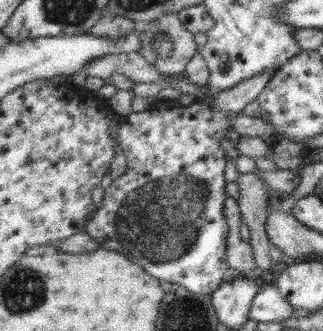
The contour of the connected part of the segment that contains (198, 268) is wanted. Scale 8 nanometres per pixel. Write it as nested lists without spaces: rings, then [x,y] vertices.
[[[275,72],[261,74],[241,81],[229,90],[212,95],[209,101],[193,102],[183,106],[175,102],[159,102],[141,112],[132,111],[118,122],[118,144],[126,157],[126,171],[112,181],[104,190],[101,206],[89,217],[85,225],[95,242],[102,248],[116,250],[127,255],[139,266],[145,267],[155,278],[175,283],[199,294],[215,292],[231,267],[228,263],[227,218],[225,218],[225,166],[227,157],[221,148],[221,140],[232,129],[230,118],[235,113],[244,113],[245,107],[260,96]]]

